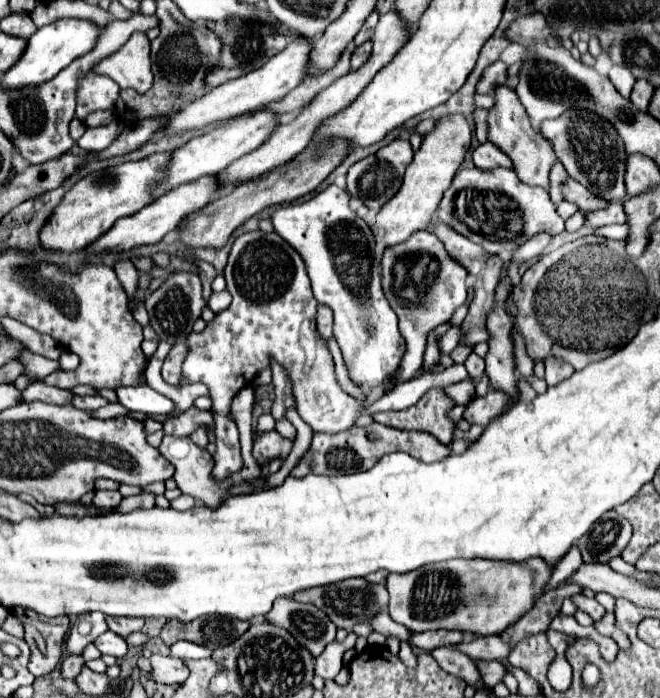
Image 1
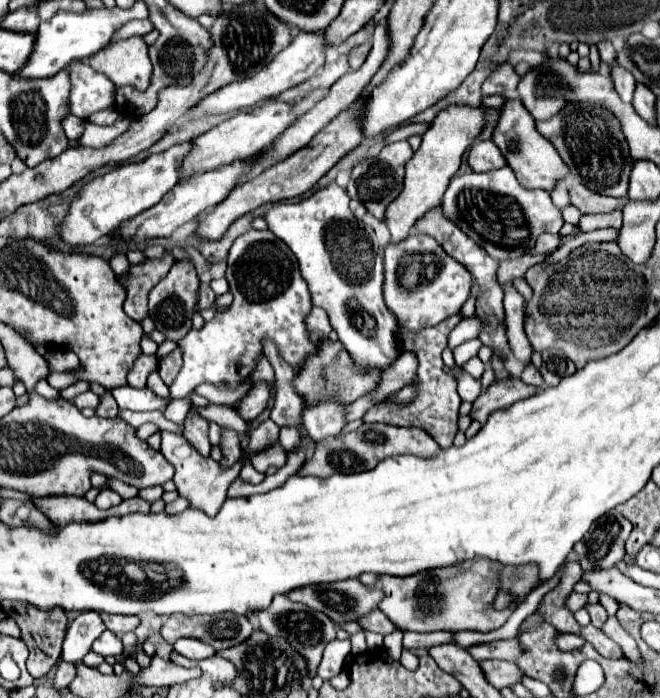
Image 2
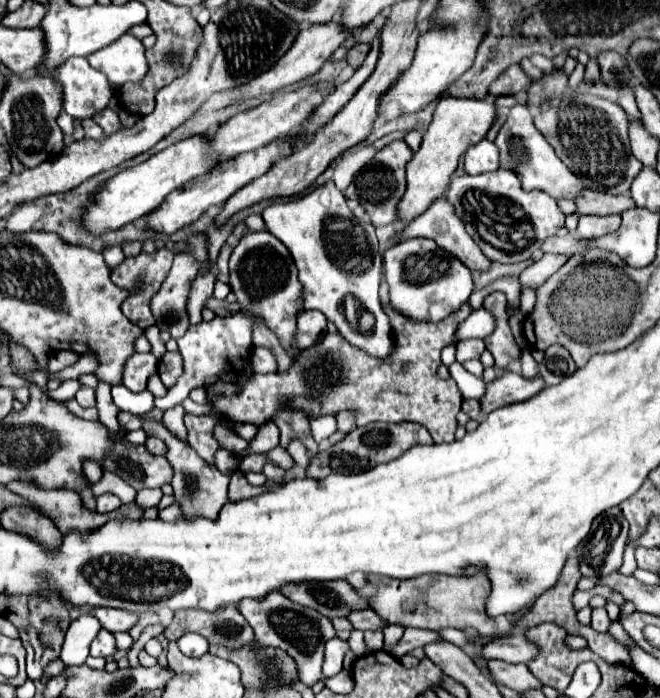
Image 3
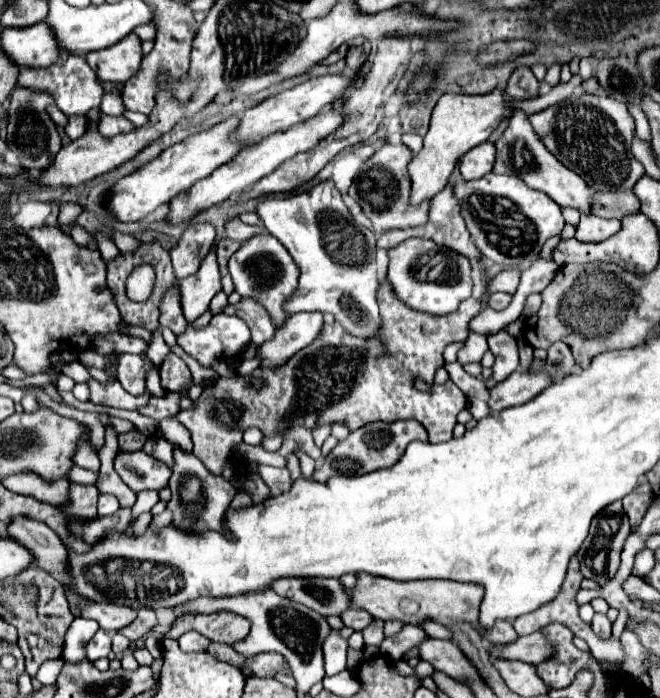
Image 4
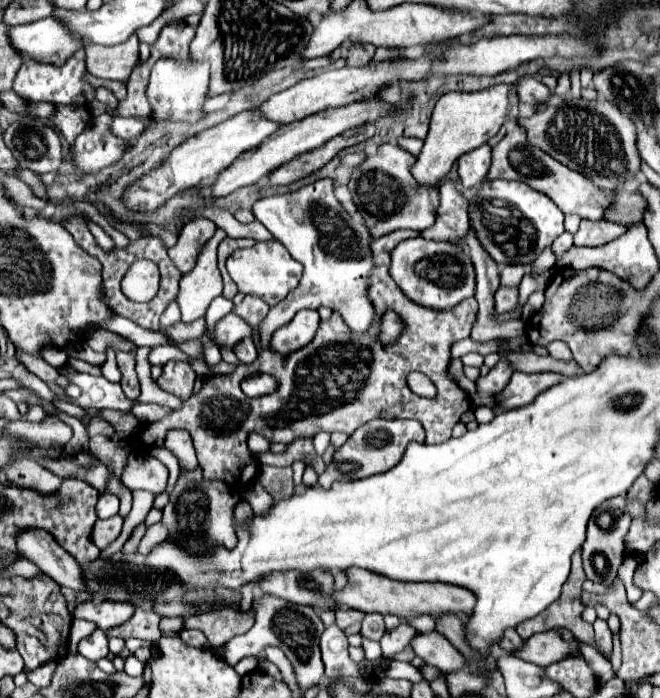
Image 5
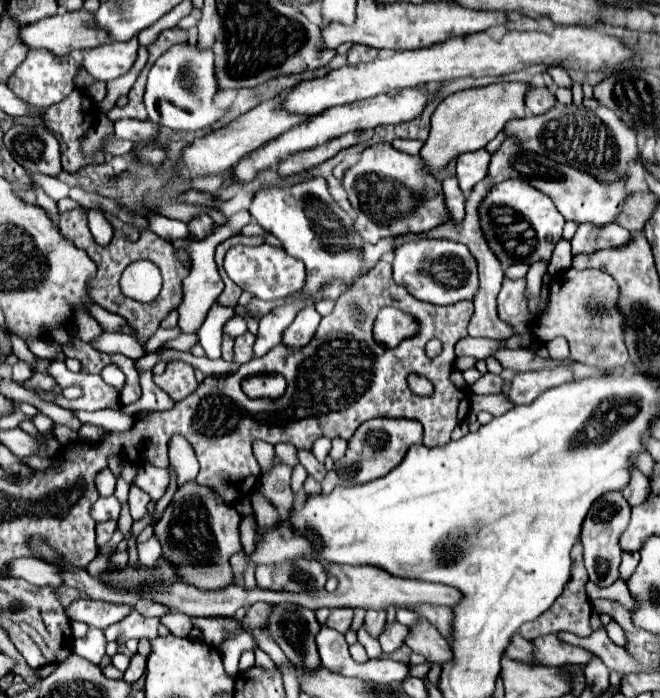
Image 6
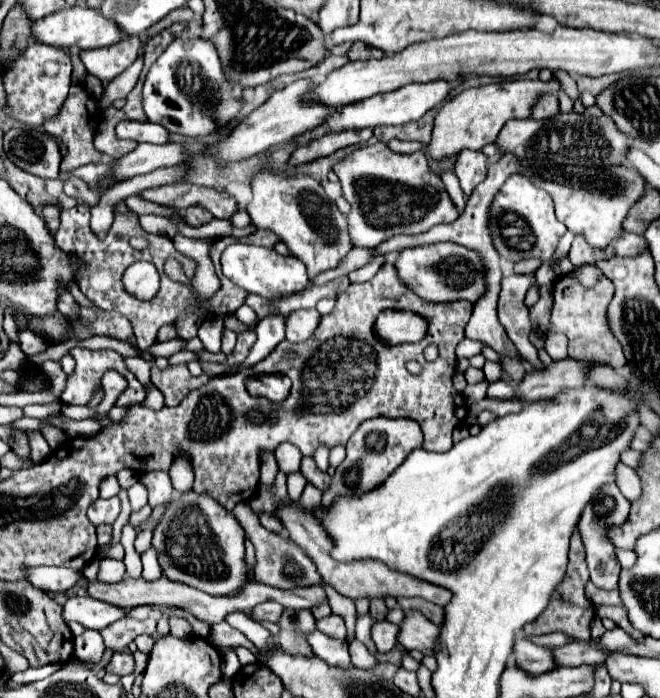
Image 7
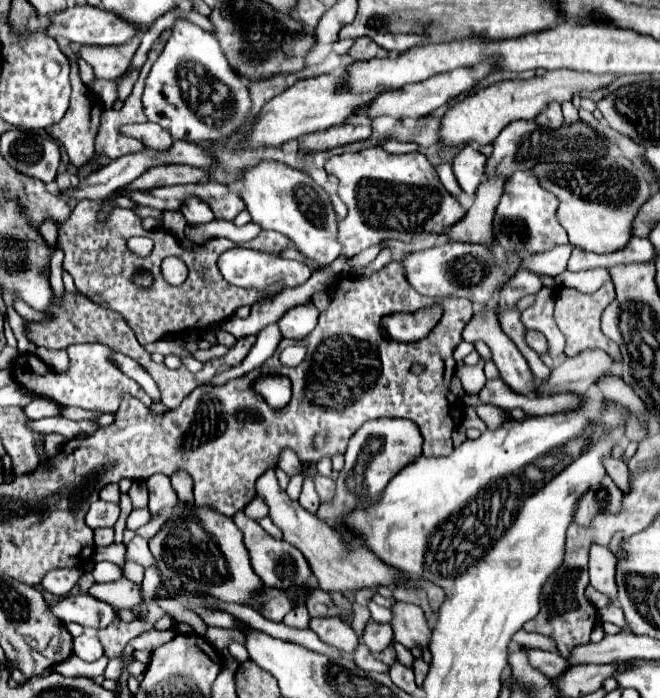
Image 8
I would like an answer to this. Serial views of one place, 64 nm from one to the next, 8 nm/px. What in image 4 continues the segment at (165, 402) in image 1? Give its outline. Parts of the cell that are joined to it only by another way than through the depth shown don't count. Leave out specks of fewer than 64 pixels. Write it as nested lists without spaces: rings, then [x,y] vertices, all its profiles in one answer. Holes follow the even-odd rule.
[[[92,380],[88,386],[92,392],[92,398],[90,398],[92,404],[106,404],[106,406],[124,408],[124,410],[140,410],[150,400],[148,392],[144,392],[140,396],[132,396],[132,394],[124,392],[124,388],[122,388],[122,384],[118,384],[118,380],[110,382],[106,388],[102,388],[96,380]]]

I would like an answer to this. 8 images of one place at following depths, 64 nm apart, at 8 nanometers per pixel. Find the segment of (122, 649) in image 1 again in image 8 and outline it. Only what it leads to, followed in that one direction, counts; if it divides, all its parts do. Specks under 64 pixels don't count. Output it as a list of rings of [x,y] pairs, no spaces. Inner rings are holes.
[[[82,634],[78,638],[74,638],[74,656],[86,660],[86,662],[94,662],[104,654],[104,648],[98,640],[98,636],[88,636]]]

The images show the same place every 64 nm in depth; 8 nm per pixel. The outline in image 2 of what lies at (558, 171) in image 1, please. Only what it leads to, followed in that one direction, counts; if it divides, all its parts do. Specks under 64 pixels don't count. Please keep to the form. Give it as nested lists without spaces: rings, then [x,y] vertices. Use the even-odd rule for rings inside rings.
[[[560,180],[560,184],[556,184],[556,188],[552,188],[550,196],[552,196],[552,202],[554,202],[558,208],[564,208],[564,206],[570,204],[570,200],[568,200],[568,188],[566,188],[564,180]]]

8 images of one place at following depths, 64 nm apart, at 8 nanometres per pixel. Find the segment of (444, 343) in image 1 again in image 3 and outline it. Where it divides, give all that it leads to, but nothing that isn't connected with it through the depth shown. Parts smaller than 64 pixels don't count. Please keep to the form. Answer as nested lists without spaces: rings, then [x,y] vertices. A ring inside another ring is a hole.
[[[480,308],[476,312],[472,312],[458,328],[456,332],[456,342],[460,340],[466,340],[466,338],[486,338],[488,334],[492,334],[494,330],[494,316],[486,310],[486,308]]]

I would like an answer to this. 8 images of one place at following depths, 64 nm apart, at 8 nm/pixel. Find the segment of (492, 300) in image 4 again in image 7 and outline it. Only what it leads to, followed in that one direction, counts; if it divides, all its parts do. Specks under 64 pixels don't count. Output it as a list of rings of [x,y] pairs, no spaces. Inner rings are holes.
[[[516,274],[502,279],[498,297],[498,320],[504,326],[508,338],[520,350],[520,354],[532,366],[540,366],[538,352],[528,340],[532,322],[528,320],[528,308],[524,306],[524,296],[532,286],[532,282],[534,282],[532,276],[516,276]]]

